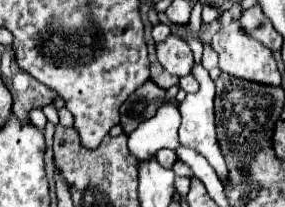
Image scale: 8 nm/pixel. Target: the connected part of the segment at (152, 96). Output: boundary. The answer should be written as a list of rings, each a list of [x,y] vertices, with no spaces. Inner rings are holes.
[[[146,81],[138,91],[134,91],[120,107],[120,125],[124,127],[124,133],[130,135],[130,131],[134,131],[142,121],[150,119],[164,103],[164,95],[166,91],[152,81]]]

